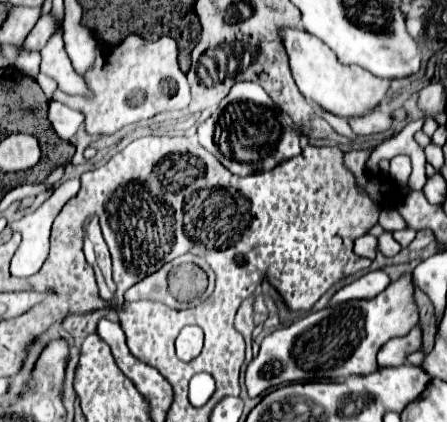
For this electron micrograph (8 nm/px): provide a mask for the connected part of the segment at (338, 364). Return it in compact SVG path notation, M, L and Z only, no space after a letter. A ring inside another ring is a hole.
M402 275L398 281L392 281L390 287L378 297L370 301L356 301L356 313L354 305L350 303L342 307L326 307L266 335L260 345L260 353L246 367L248 397L258 397L268 389L292 381L340 383L350 375L374 373L378 369L378 349L388 339L406 335L418 321L412 291L414 287L410 277Z

